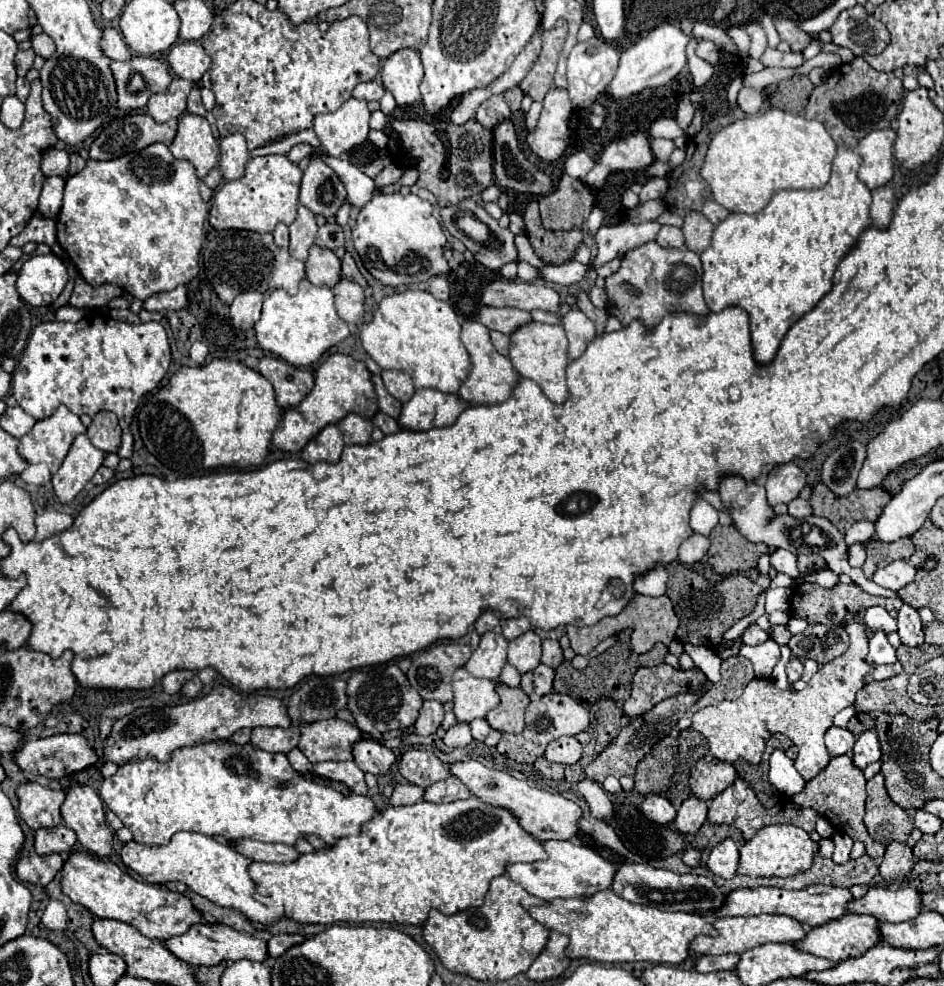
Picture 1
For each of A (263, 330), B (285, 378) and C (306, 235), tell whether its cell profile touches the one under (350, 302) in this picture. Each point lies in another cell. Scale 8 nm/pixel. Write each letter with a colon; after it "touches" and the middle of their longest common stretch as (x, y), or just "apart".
A: touches (337, 312)
B: apart
C: apart

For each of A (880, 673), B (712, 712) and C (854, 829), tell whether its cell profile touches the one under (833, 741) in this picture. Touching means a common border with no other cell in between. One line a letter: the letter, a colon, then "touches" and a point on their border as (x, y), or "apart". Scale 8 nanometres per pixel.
A: apart
B: touches (824, 741)
C: touches (840, 755)

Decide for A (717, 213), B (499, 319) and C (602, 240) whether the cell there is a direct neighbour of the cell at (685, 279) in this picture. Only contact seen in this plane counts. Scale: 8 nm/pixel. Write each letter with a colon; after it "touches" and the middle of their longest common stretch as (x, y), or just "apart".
A: apart
B: apart
C: touches (637, 247)

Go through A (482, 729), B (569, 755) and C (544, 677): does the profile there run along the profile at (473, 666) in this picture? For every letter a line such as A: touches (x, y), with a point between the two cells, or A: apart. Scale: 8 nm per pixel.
A: apart
B: apart
C: apart

